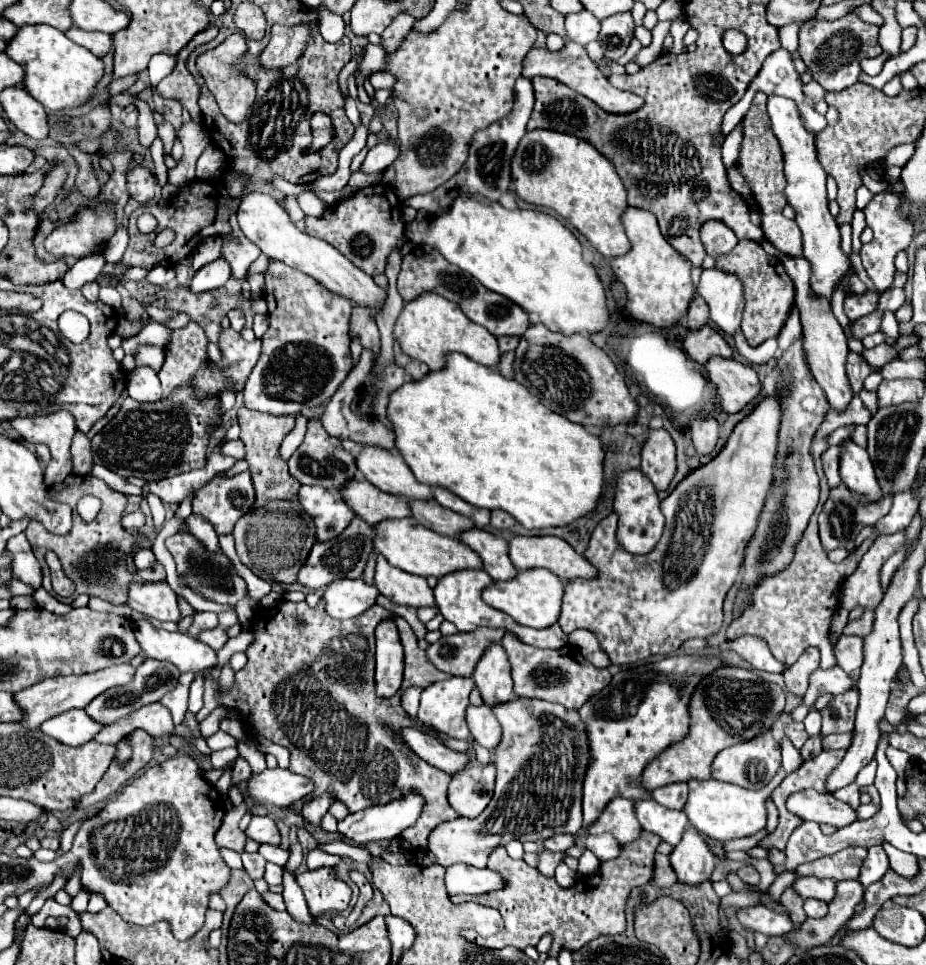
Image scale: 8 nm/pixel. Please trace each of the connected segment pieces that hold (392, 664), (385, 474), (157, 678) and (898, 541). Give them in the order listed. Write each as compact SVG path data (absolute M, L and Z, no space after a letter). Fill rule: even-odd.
M394 620L376 626L376 694L390 698L403 681L404 652Z
M362 444L362 450L356 456L356 468L364 474L368 482L372 482L384 492L418 500L432 496L432 488L422 486L414 478L412 470L406 466L406 462L398 452Z
M146 660L140 668L136 668L136 676L134 676L134 682L126 684L126 686L118 686L118 688L110 688L106 690L106 694L100 694L98 698L94 698L84 710L86 714L96 720L98 724L102 726L110 726L114 722L118 722L120 718L126 718L128 714L132 714L134 710L146 706L146 704L152 704L156 700L160 700L166 692L174 690L176 684L178 684L178 678L180 678L180 670L170 664L170 662L160 662L160 660Z
M898 530L894 534L884 534L874 540L870 550L862 556L854 574L850 574L842 586L840 606L844 610L864 608L866 612L874 612L882 600L882 588L878 582L878 572L882 564L898 552L906 542L906 530Z

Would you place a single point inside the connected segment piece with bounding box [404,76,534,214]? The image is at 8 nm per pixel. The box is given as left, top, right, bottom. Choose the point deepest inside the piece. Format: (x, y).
(487, 171)

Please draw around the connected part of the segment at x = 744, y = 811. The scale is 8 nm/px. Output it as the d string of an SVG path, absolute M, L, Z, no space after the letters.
M780 768L769 785L762 790L748 790L742 786L734 786L734 784L726 784L720 780L698 780L692 778L688 780L688 800L684 806L684 814L688 816L690 826L694 826L698 832L716 838L720 842L728 842L734 838L742 838L742 836L750 836L756 834L758 830L762 830L766 826L766 808L764 808L764 800L771 796L776 787L780 785L787 773Z

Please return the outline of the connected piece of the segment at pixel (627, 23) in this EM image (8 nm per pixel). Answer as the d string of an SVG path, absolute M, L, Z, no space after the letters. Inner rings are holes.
M620 12L610 18L604 18L598 34L598 42L604 50L604 56L610 60L618 60L624 56L630 40L634 38L634 20L632 12Z

